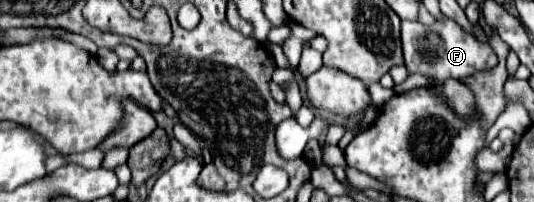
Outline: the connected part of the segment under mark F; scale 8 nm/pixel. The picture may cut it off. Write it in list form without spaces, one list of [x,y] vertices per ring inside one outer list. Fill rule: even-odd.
[[[446,19],[444,23],[438,23],[438,31],[424,27],[418,21],[402,21],[402,49],[404,49],[404,63],[410,69],[410,73],[422,71],[430,79],[438,79],[438,81],[448,77],[454,77],[454,79],[468,77],[468,75],[474,75],[476,71],[492,69],[498,63],[490,43],[478,41],[472,33],[460,29],[460,25],[450,19]],[[430,33],[438,35],[438,45],[436,41],[424,43]]]

